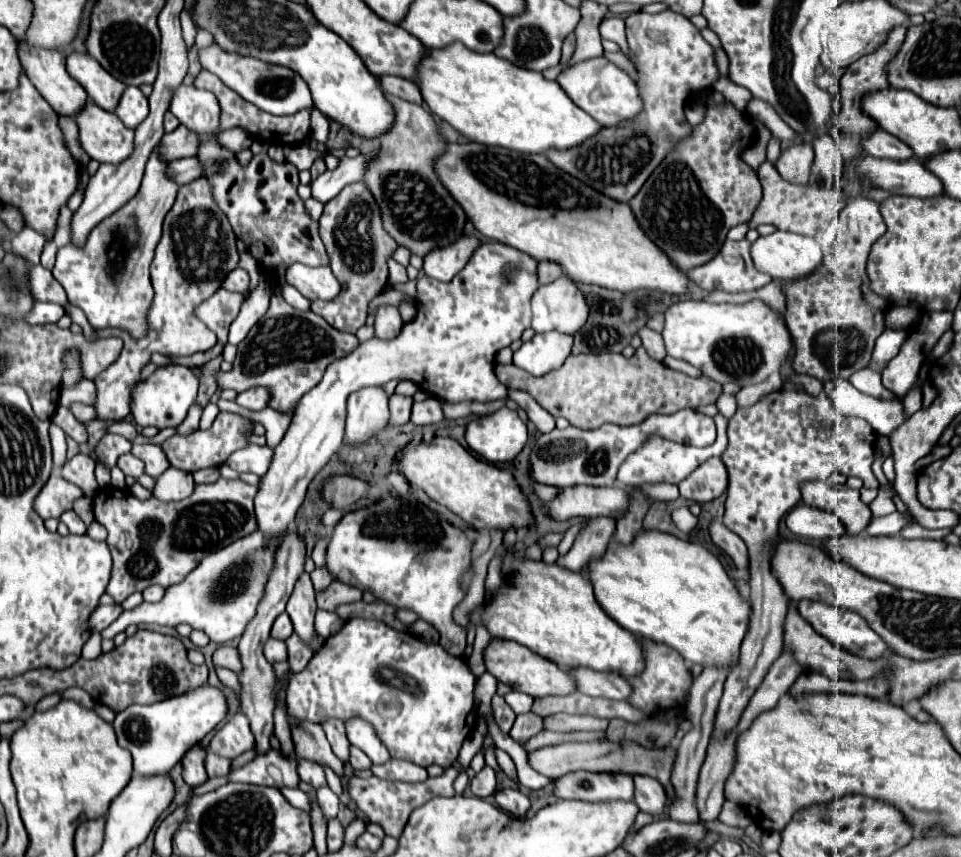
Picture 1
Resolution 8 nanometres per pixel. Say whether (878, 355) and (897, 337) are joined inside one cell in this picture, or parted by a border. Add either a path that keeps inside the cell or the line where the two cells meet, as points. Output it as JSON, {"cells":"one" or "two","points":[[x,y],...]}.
{"cells":"one","points":[[887,345]]}

